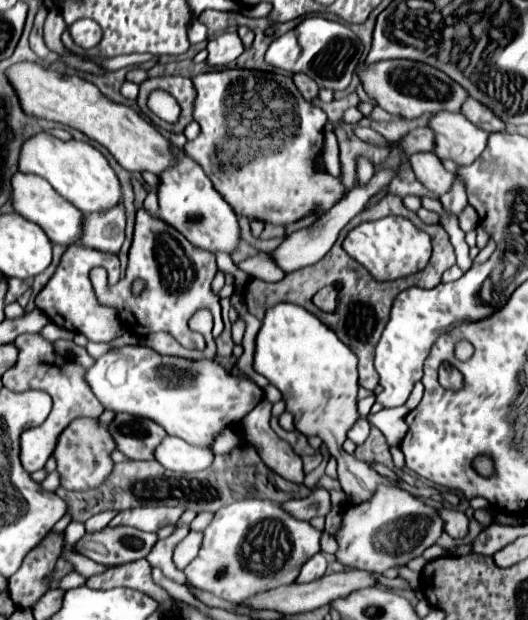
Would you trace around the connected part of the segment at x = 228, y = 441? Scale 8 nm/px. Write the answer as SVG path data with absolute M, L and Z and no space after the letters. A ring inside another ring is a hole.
M224 430L224 434L220 436L220 438L216 438L216 442L214 442L214 456L218 456L218 454L228 454L228 452L232 452L234 448L236 448L236 444L240 442L240 438L236 436L236 432L234 430Z

